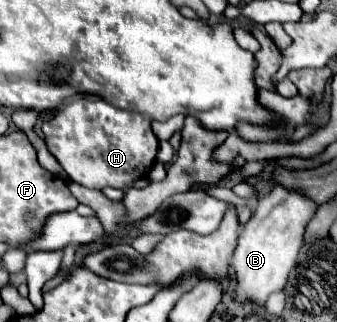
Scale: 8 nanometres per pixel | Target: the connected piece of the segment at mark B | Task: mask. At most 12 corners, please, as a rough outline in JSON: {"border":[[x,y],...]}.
{"border":[[275,183],[233,253],[235,299],[285,287],[319,205]]}

